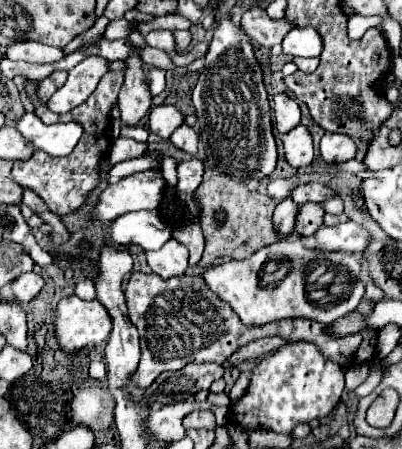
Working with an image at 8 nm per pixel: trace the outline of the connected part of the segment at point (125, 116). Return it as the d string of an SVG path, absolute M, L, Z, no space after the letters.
M132 53L126 63L128 63L126 81L124 81L124 85L120 89L120 97L118 97L120 121L122 121L122 127L136 127L140 123L140 119L150 111L152 95L146 87L142 59L136 53Z

